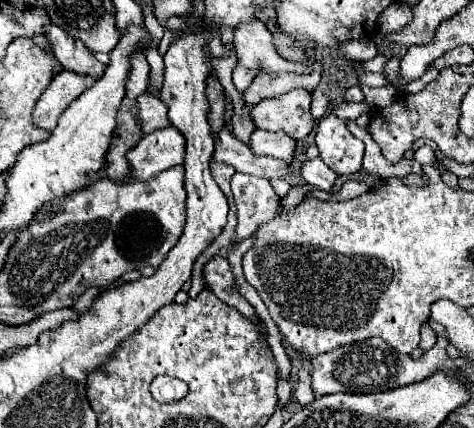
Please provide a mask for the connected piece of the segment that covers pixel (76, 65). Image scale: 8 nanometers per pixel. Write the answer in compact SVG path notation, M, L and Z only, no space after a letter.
M46 24L44 26L44 36L50 42L50 48L56 56L56 60L72 72L84 72L94 78L100 78L104 74L104 64L94 58L94 54L84 46L82 40L76 40L68 36L60 26L56 24Z

